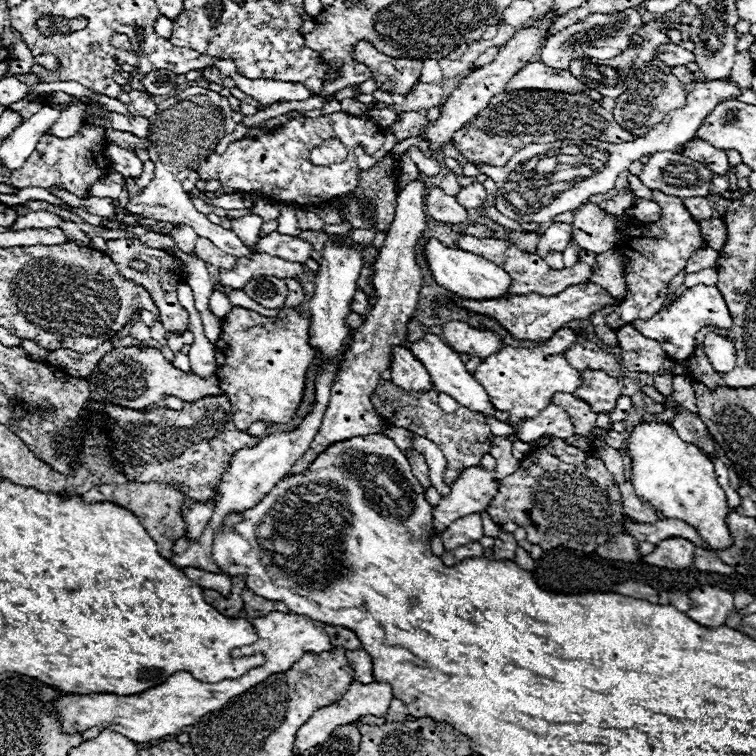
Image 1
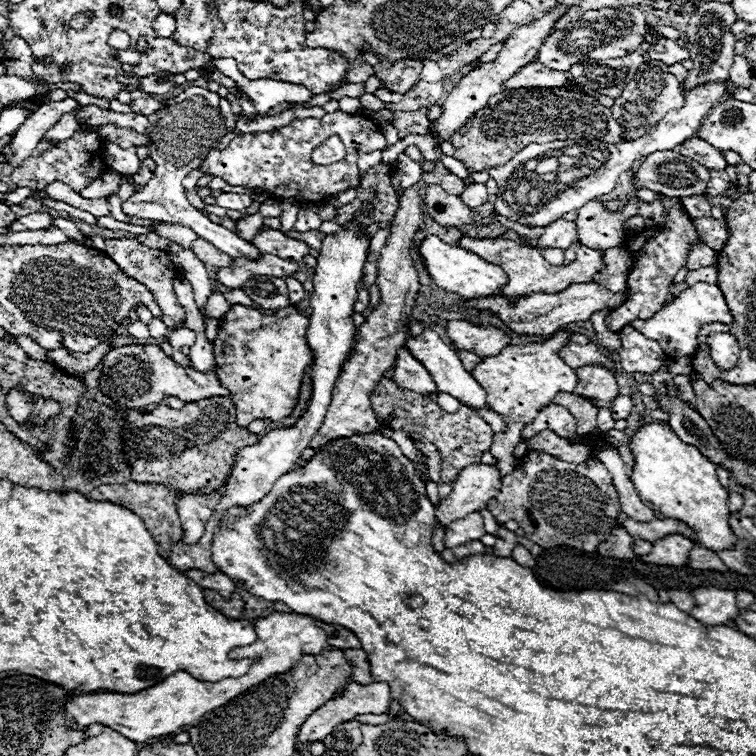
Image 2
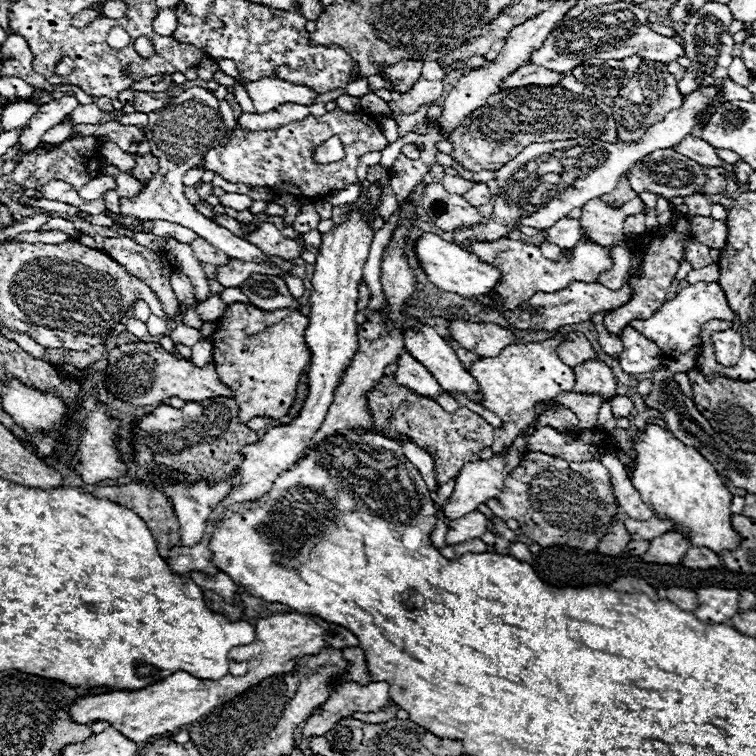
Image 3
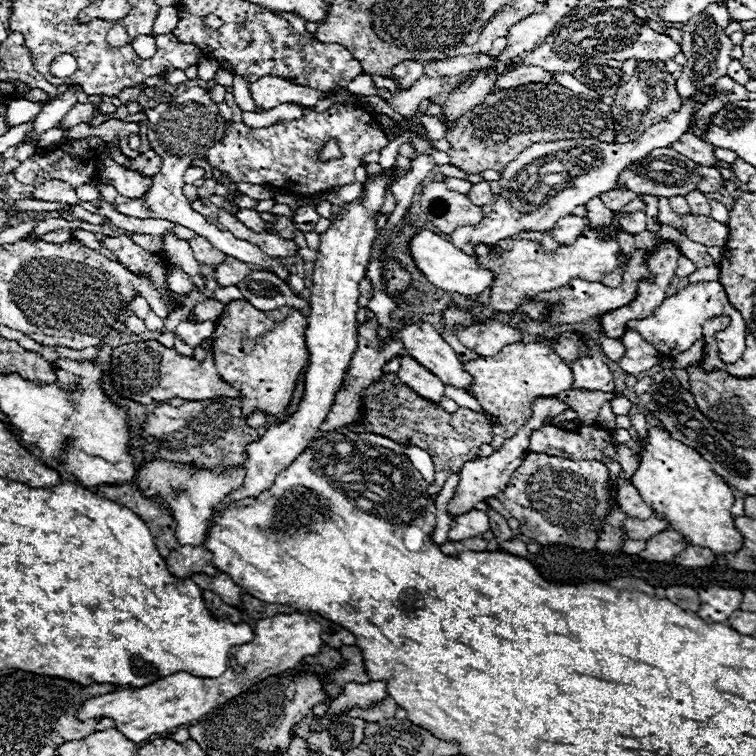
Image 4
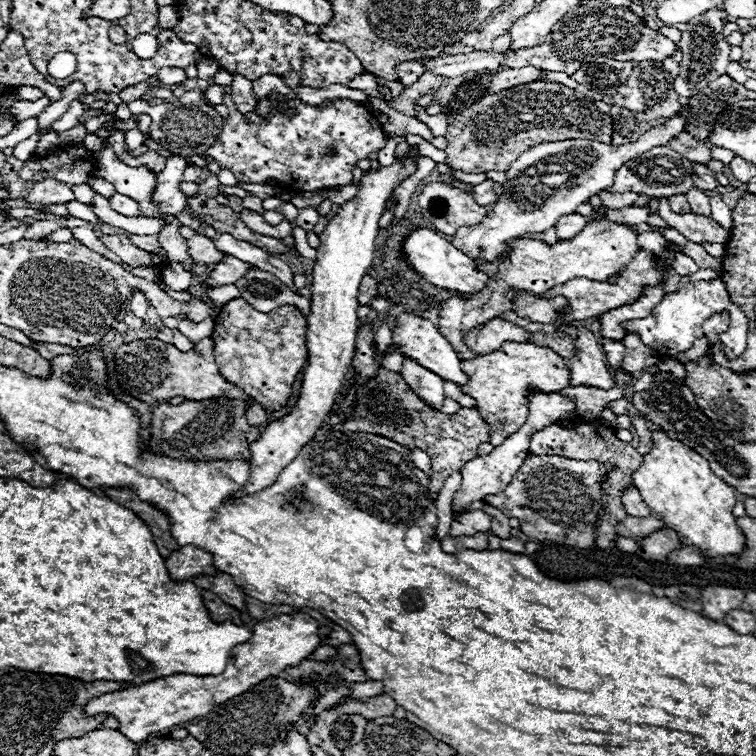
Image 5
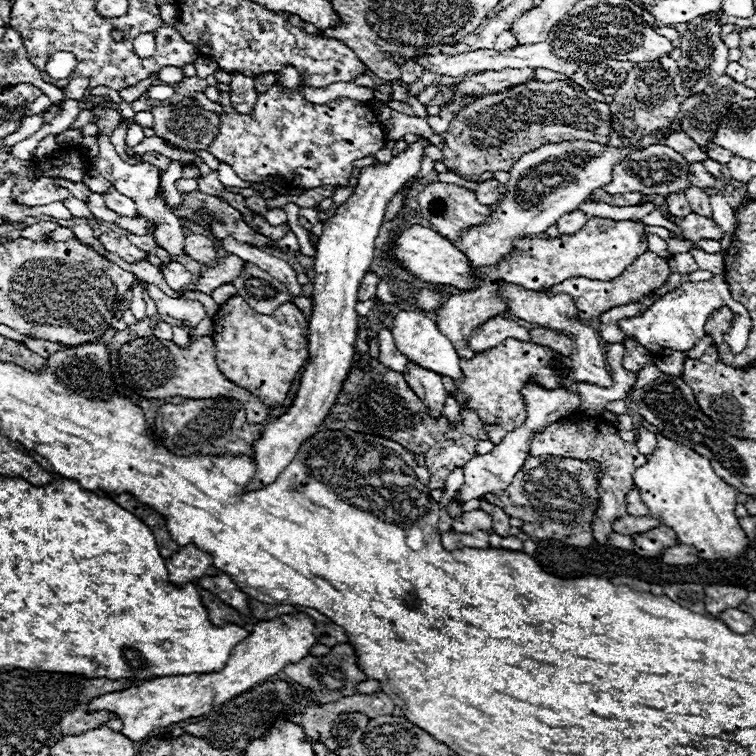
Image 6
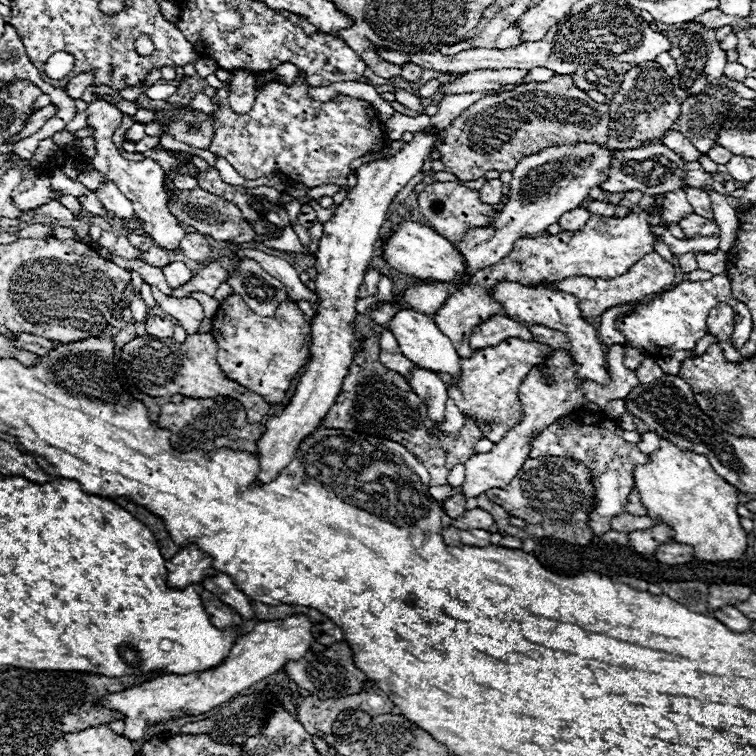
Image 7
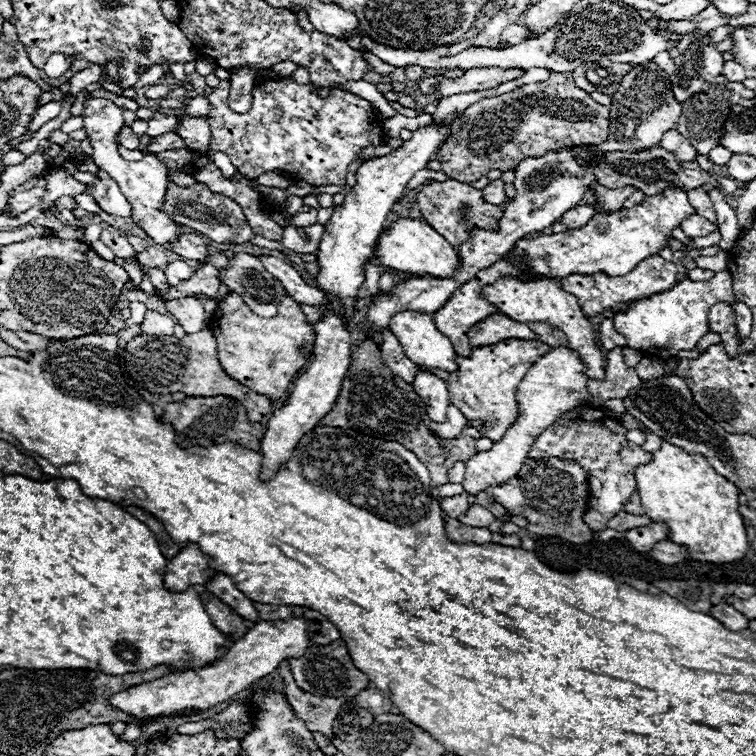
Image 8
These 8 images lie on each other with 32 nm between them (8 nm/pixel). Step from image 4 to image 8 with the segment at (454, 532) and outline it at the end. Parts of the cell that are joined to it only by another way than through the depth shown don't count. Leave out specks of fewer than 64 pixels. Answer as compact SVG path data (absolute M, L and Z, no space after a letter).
M480 504L470 506L464 514L460 514L458 518L462 524L466 526L478 526L478 528L488 528L494 522L494 514L490 514L490 510L486 510Z

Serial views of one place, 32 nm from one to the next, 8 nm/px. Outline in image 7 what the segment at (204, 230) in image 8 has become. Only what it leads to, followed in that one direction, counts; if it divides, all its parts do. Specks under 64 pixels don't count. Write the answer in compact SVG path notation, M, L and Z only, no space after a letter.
M200 186L192 188L192 190L178 190L174 188L176 198L172 200L168 196L168 210L176 216L176 220L180 224L188 224L192 228L196 228L198 232L210 236L216 242L236 242L236 244L244 244L244 242L252 242L256 240L256 232L252 230L252 226L246 222L246 218L242 216L242 212L236 208L236 204L228 202L222 196L210 194L206 190L202 190Z

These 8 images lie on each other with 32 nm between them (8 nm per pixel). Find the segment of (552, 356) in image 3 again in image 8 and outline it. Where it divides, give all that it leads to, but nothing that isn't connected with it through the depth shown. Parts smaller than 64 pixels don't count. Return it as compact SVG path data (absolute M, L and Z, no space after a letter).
M502 340L498 344L490 346L478 346L472 348L468 356L456 356L456 364L460 370L450 372L446 384L450 392L452 404L468 418L476 422L468 422L470 426L476 426L482 436L490 438L492 442L498 442L504 432L512 426L518 414L516 404L516 388L528 368L538 362L548 352L548 344L540 340Z

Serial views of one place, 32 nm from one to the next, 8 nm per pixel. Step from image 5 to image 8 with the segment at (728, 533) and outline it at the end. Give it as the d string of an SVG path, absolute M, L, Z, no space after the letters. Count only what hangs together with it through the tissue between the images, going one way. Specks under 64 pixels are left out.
M662 440L662 448L654 452L654 460L638 466L634 474L644 512L654 522L668 526L668 540L686 546L690 560L724 564L744 558L750 544L744 520L738 512L740 490L718 474L704 456L688 454Z

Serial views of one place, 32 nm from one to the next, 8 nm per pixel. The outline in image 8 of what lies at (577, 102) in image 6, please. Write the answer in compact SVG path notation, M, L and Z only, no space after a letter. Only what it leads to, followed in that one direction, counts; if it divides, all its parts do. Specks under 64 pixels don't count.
M550 72L550 78L544 82L534 82L520 86L508 94L502 96L492 96L484 98L472 106L468 106L460 118L452 122L452 136L440 146L436 152L436 160L442 164L442 172L448 174L454 180L460 182L474 182L482 176L486 176L490 170L510 170L516 168L518 162L530 156L540 156L546 154L548 150L562 150L568 146L580 146L580 144L602 144L606 142L608 136L608 126L610 126L610 114L608 106L598 104L592 100L592 96L578 86L574 86L572 74L560 74L560 72Z

